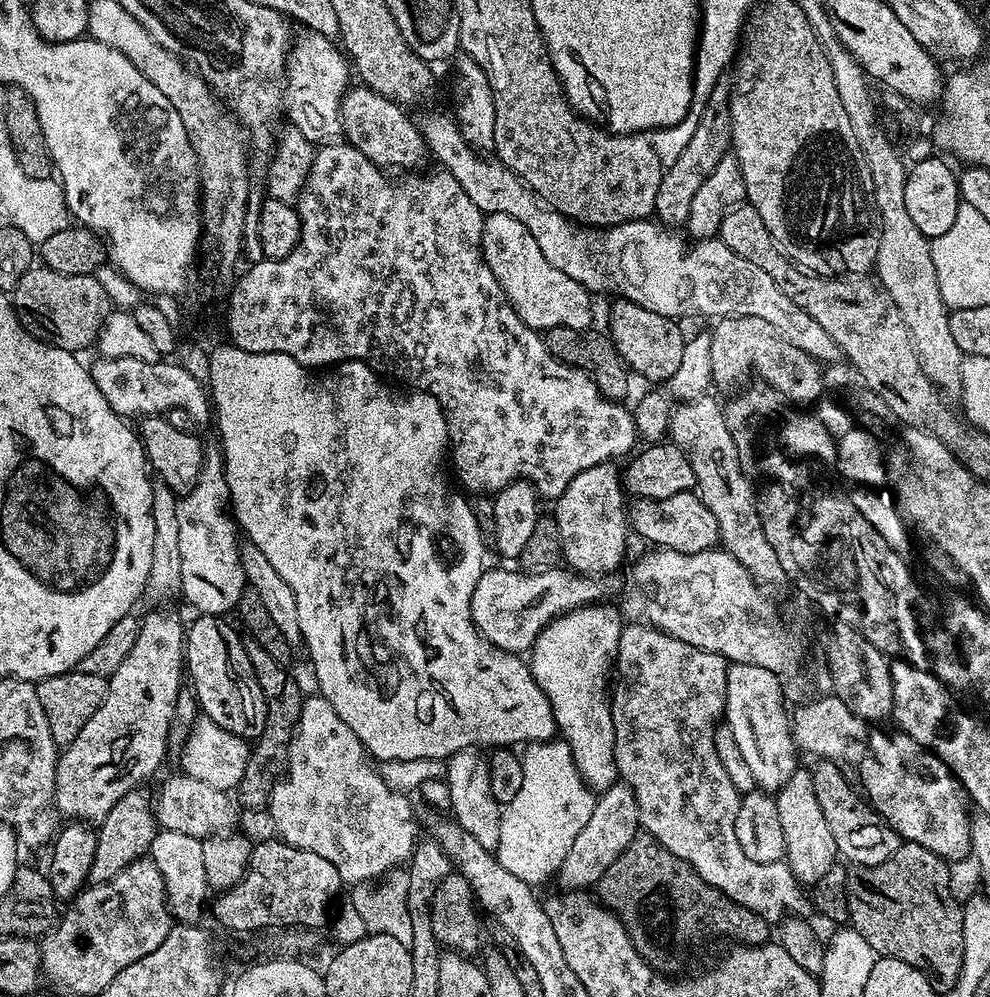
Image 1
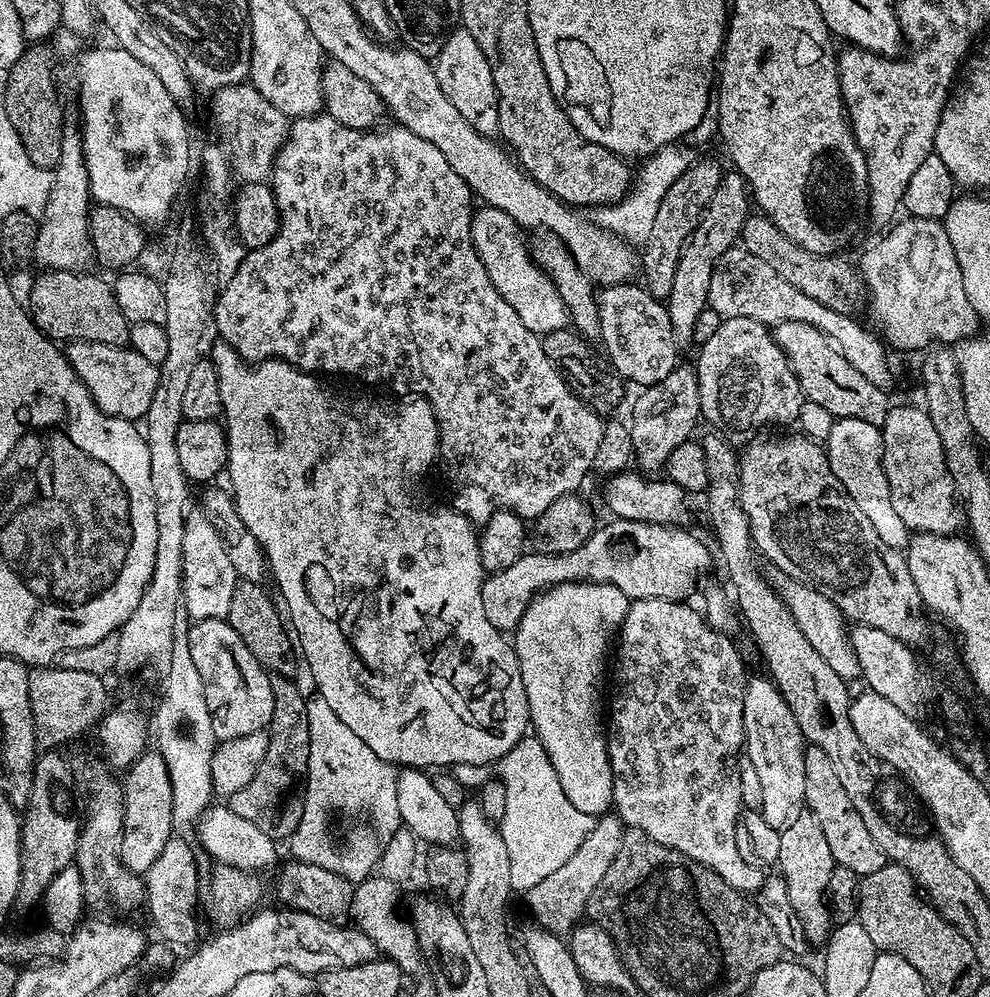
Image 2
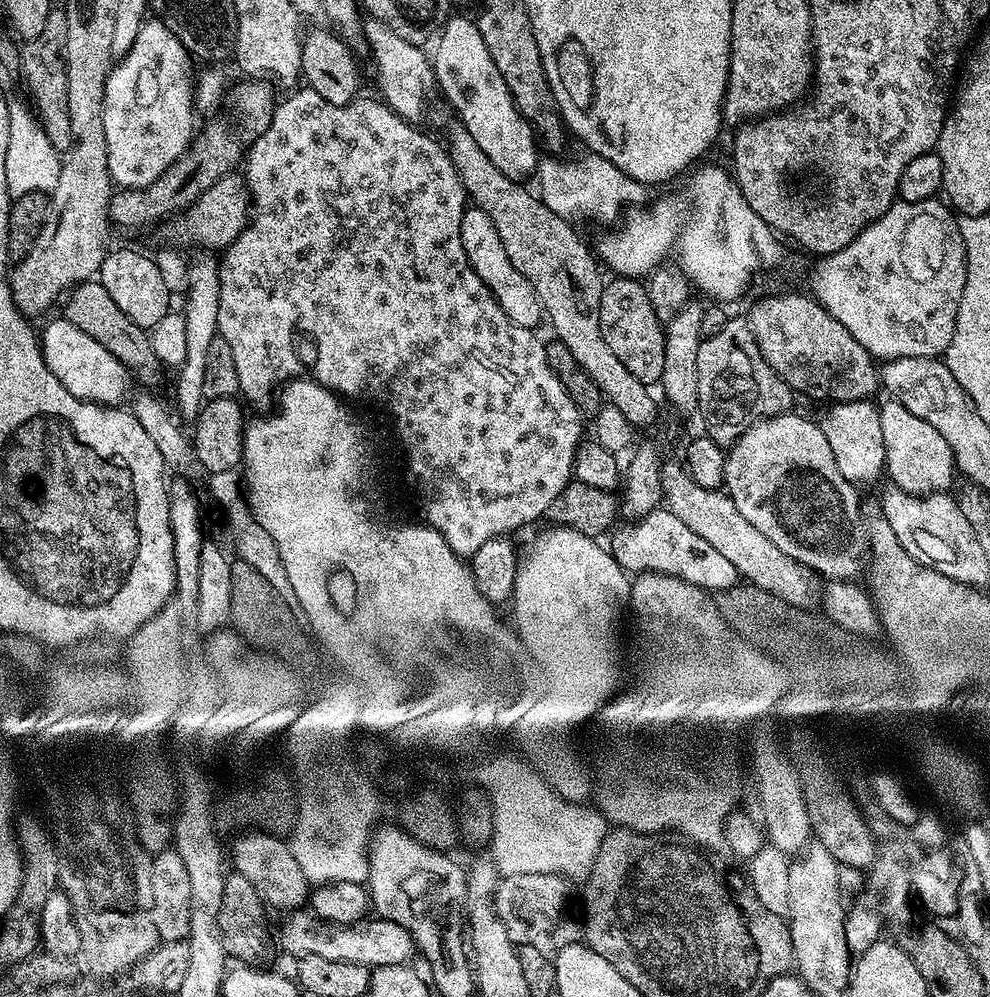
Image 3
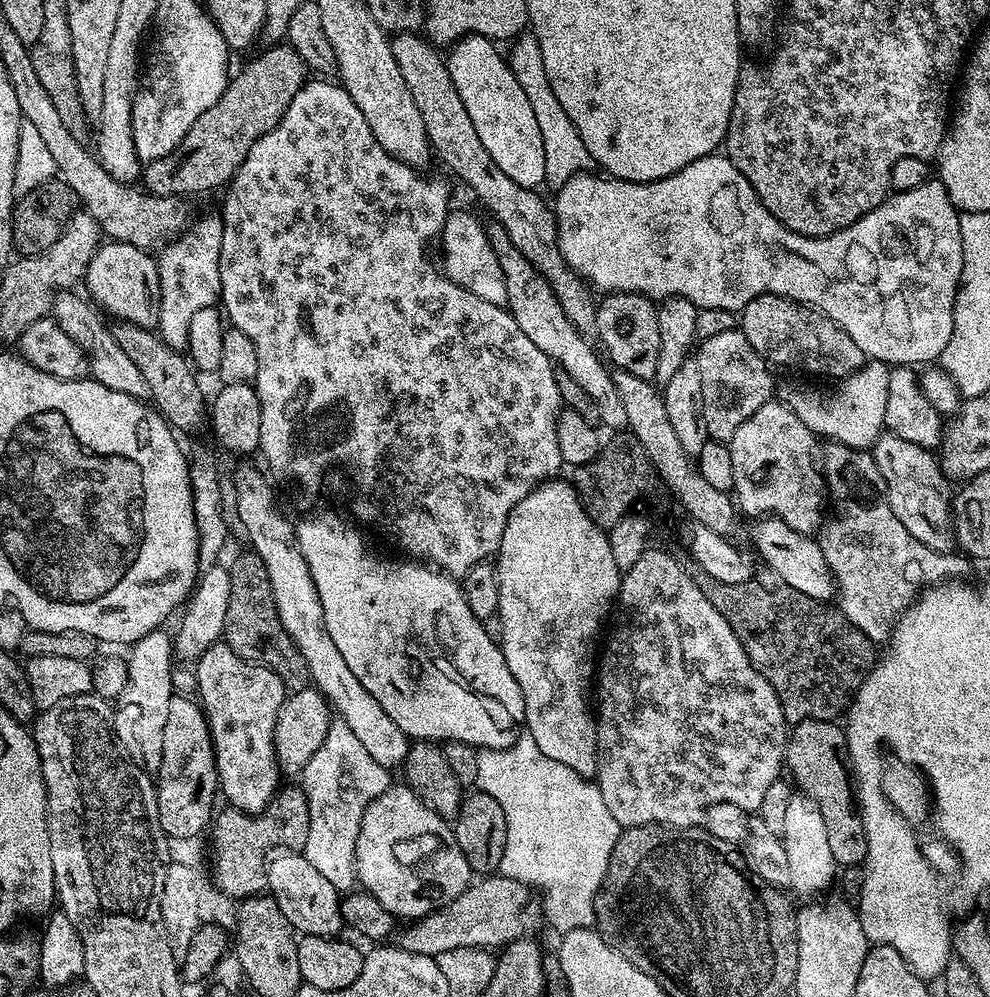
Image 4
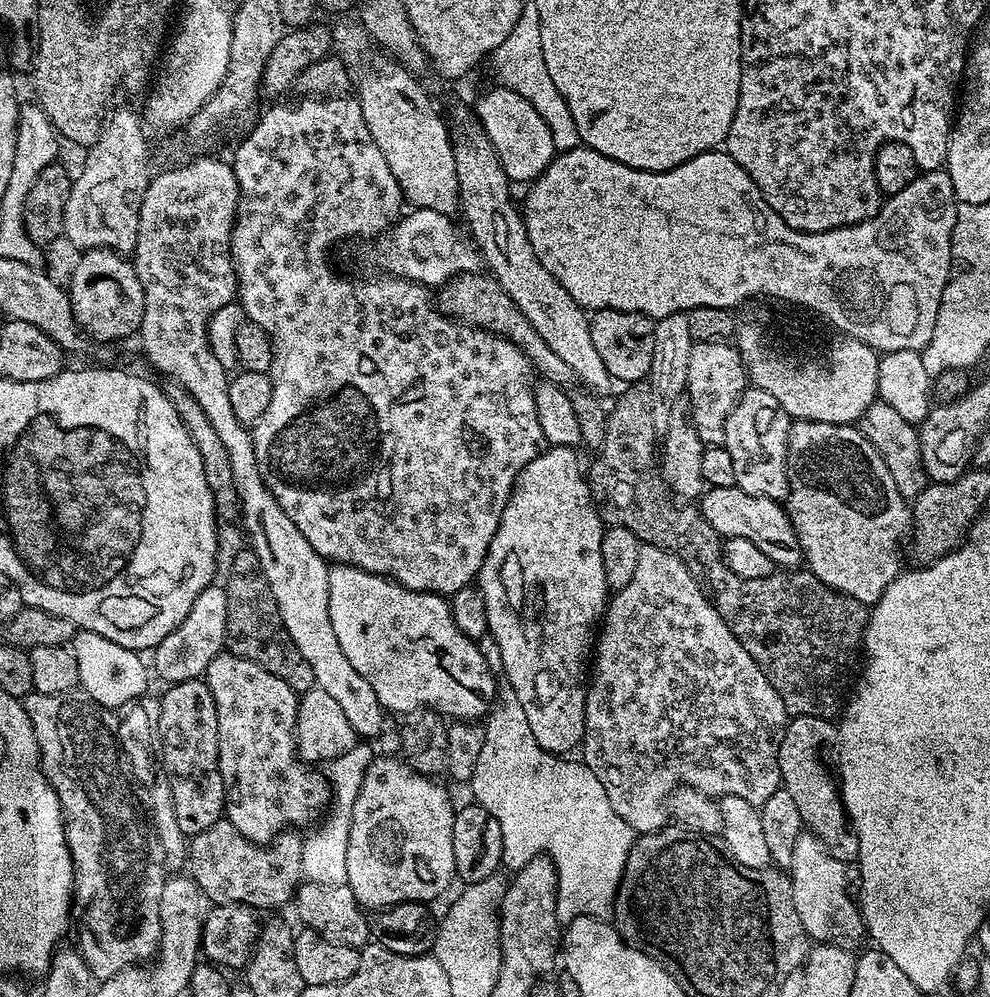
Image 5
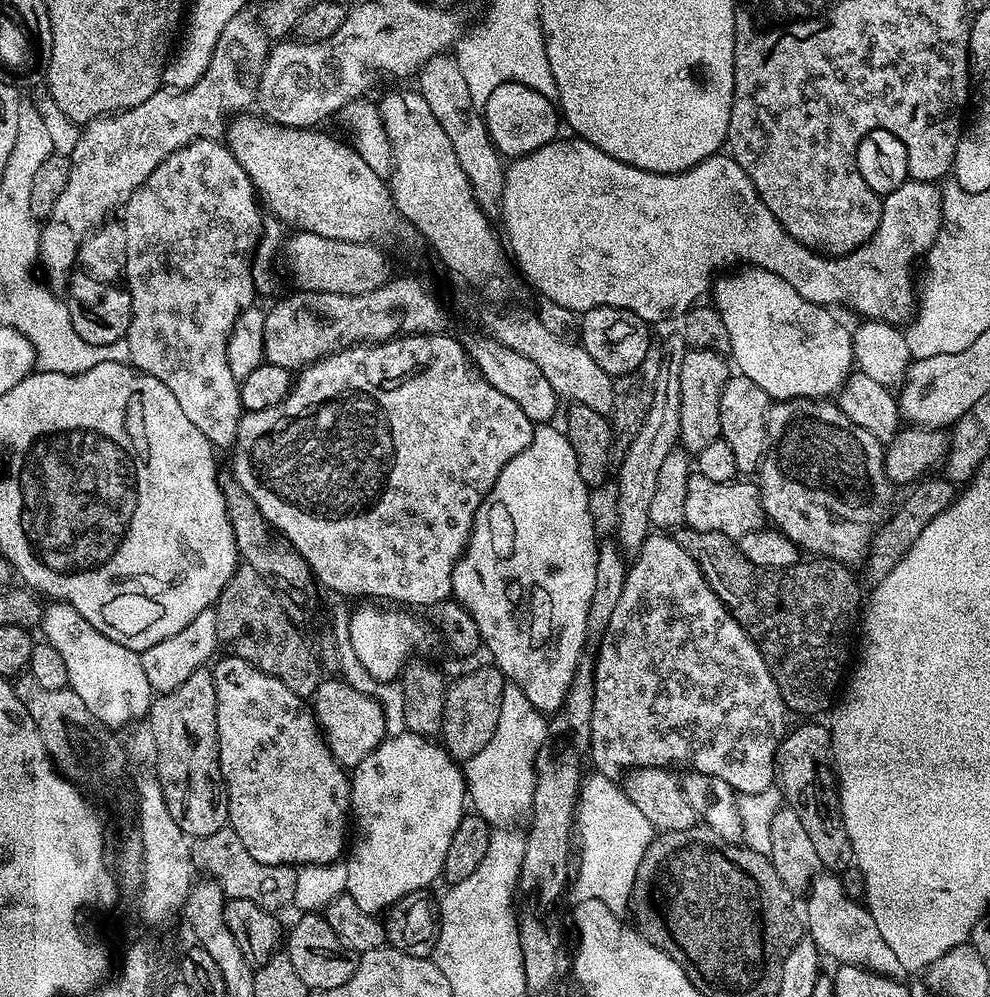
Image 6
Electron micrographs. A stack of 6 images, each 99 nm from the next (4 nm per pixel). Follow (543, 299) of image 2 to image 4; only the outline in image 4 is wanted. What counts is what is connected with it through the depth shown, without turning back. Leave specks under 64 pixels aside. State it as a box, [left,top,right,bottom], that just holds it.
[438,211,507,305]

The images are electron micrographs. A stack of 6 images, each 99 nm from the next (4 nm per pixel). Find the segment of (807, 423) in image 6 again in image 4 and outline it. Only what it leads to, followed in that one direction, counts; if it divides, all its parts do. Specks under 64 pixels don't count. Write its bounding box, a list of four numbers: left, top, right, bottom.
[818,442,969,641]

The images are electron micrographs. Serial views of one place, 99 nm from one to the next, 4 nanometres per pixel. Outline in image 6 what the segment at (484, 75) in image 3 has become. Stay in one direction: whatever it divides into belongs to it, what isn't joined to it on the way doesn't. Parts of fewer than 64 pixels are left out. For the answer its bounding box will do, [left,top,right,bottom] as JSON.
[482,84,562,158]

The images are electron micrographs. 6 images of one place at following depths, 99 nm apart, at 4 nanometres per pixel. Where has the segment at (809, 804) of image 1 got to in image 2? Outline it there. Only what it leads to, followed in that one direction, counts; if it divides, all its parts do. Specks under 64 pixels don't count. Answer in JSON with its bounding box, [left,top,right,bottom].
[778,811,834,945]

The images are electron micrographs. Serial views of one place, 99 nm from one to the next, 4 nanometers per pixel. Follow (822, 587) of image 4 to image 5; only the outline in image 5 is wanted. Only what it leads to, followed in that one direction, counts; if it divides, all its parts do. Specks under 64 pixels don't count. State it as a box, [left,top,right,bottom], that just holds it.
[698,487,801,570]

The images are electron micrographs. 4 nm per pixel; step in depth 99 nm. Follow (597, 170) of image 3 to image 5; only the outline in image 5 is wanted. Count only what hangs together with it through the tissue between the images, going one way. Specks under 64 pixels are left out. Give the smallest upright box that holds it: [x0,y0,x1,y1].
[490,2,581,153]

